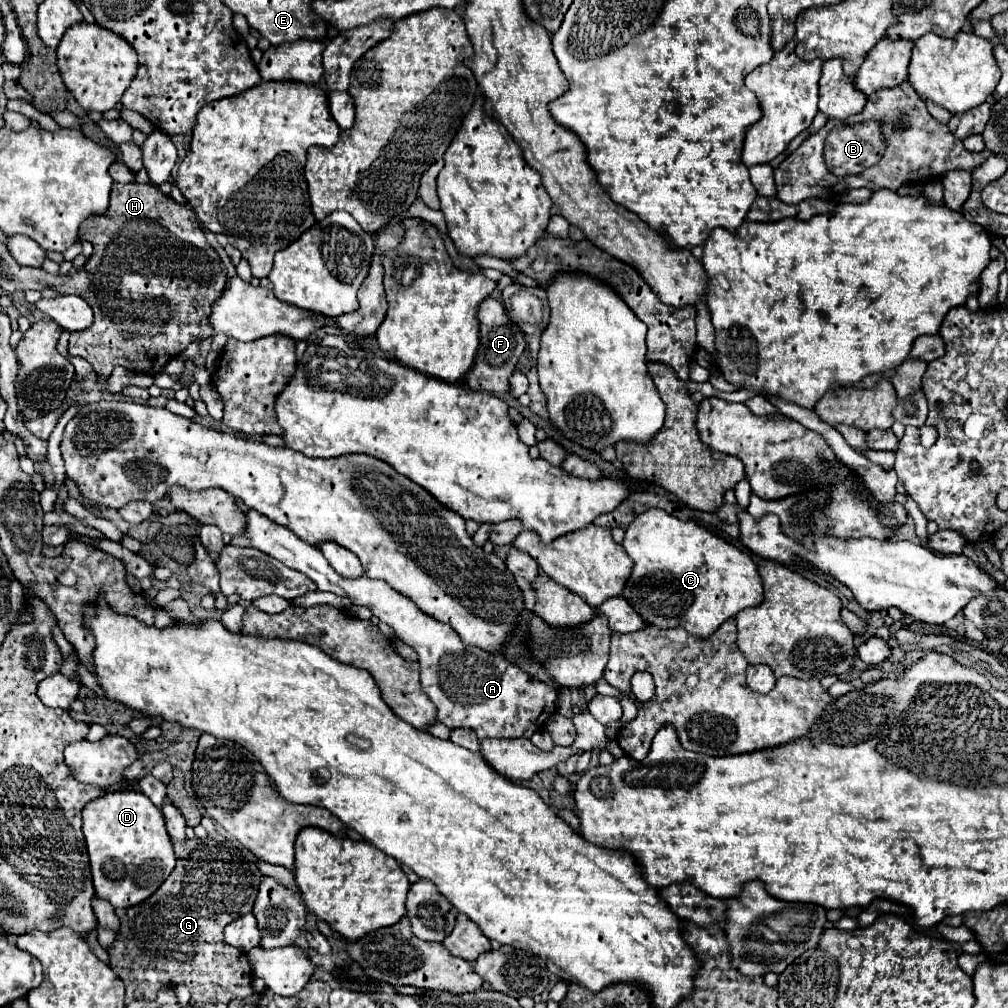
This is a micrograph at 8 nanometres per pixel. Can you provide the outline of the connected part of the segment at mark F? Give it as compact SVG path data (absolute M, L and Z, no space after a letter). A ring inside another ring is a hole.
M487 297L479 307L479 349L475 355L473 369L465 375L465 383L473 391L487 391L499 397L509 395L509 375L515 371L515 365L525 349L525 335L521 329L507 317L507 311L501 301Z

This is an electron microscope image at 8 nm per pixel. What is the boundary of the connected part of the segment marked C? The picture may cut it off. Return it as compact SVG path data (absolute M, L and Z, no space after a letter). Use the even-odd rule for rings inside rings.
M663 509L639 515L625 531L623 547L635 561L623 597L649 625L683 627L697 637L709 637L723 621L763 601L763 583L747 553Z

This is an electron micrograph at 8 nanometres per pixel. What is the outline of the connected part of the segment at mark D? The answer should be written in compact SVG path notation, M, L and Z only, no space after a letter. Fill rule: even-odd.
M115 789L99 799L89 801L83 807L83 835L87 843L87 853L91 859L91 875L95 885L95 895L107 899L113 907L133 907L145 901L157 887L169 877L175 867L173 843L167 835L163 813L155 807L147 795L133 789Z

